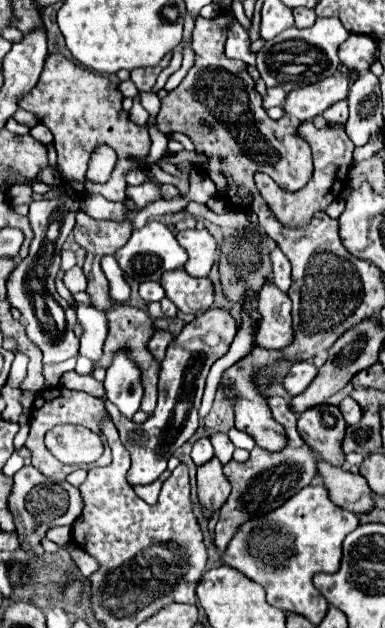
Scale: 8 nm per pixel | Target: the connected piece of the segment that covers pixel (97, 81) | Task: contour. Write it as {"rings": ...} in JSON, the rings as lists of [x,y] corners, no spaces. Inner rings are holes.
{"rings":[[[49,54],[45,58],[45,68],[39,76],[39,82],[35,88],[31,88],[29,94],[21,96],[19,108],[33,112],[39,116],[39,122],[45,124],[53,134],[53,146],[57,148],[57,164],[59,172],[67,180],[83,182],[87,192],[85,194],[101,194],[107,200],[123,202],[125,200],[125,170],[137,168],[135,162],[127,160],[127,154],[133,156],[147,156],[151,148],[151,138],[145,126],[137,126],[129,120],[129,114],[121,110],[123,94],[119,90],[119,84],[109,80],[103,74],[87,72],[85,68],[77,66],[75,62],[69,62],[61,54]],[[107,144],[117,152],[119,160],[127,160],[127,168],[113,168],[109,182],[105,184],[93,184],[85,178],[87,162],[91,152],[99,146]],[[63,154],[71,154],[69,162],[63,162]],[[63,166],[75,166],[75,168],[61,168]]]}

